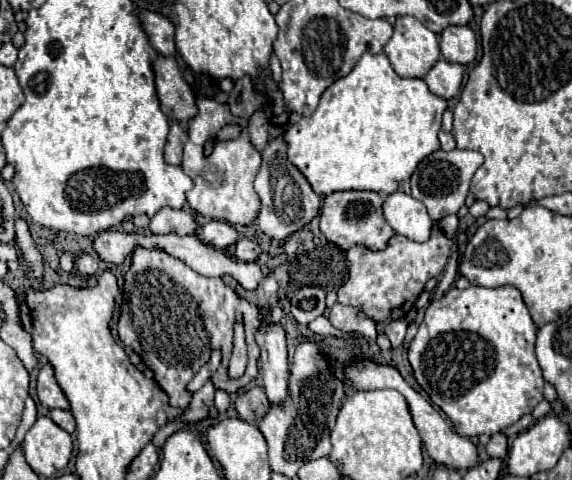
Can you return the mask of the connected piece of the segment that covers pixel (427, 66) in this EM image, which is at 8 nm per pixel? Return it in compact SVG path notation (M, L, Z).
M413 16L397 18L393 38L385 44L383 52L401 78L425 78L441 58L437 34Z

